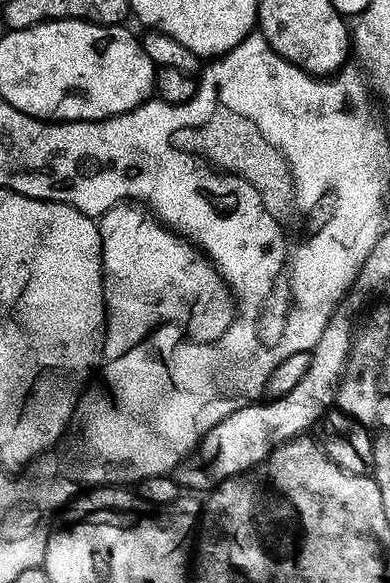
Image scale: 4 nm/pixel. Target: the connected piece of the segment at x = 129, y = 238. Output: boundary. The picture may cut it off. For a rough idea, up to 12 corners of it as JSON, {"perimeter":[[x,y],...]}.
{"perimeter":[[142,204],[98,218],[105,353],[166,321],[212,345],[235,321],[219,270]]}

